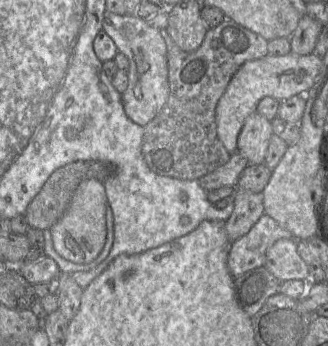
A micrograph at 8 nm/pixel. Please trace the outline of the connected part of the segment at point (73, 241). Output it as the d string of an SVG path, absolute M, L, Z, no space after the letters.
M97 179L82 181L74 191L66 211L50 229L57 253L74 263L87 264L94 261L106 242L108 207L110 204L103 182Z

